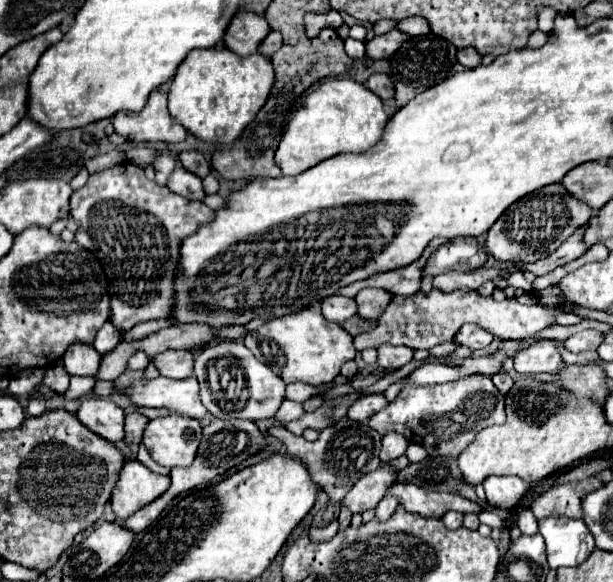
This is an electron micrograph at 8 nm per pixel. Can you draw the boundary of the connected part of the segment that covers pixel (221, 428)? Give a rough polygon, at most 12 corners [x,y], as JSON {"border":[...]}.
{"border":[[212,420],[188,468],[132,514],[134,534],[180,494],[202,490],[270,444],[256,422]]}

